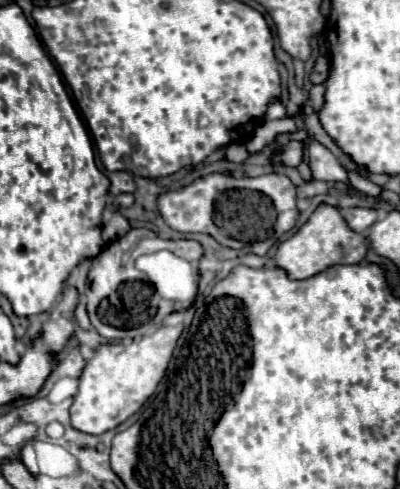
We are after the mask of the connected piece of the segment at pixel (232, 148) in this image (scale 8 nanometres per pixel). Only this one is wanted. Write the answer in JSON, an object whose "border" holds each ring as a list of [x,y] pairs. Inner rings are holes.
{"border":[[[230,144],[228,150],[226,150],[226,160],[230,162],[236,162],[236,164],[242,164],[250,158],[250,152],[246,150],[244,144]]]}

